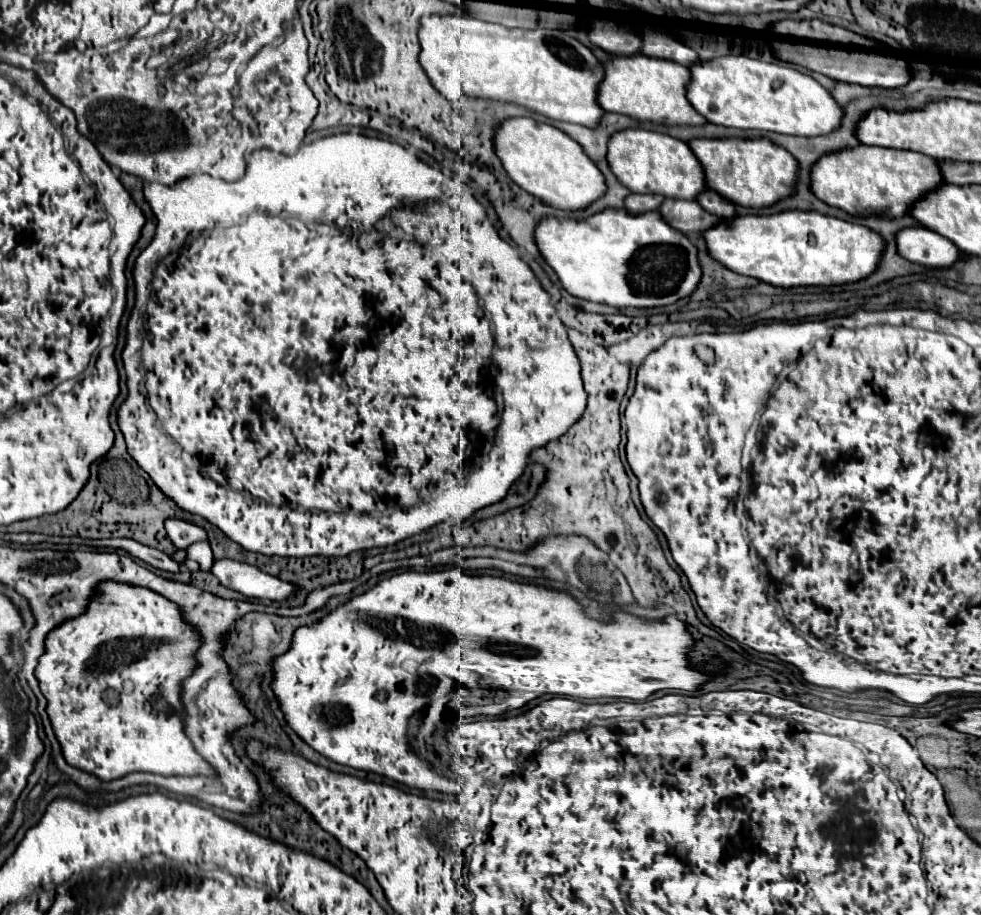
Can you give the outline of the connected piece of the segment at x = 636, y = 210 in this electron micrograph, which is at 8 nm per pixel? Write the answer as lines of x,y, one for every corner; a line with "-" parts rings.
629,194
625,198
625,208
631,214
641,214
641,212
649,212
649,210
657,210
663,202
663,196
659,194

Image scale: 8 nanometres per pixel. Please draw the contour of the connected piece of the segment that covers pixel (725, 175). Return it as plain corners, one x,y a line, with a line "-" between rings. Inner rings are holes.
695,138
689,148
697,156
705,172
709,190
723,194
733,204
747,208
763,208
791,194
795,184
797,162
785,148
775,146
767,138
757,140
727,140
727,138

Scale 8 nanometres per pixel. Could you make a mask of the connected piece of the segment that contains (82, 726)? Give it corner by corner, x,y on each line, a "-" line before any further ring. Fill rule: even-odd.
103,582
103,586
99,586
99,590
95,590
95,598
91,598
91,606
87,606
87,614
81,614
79,618
71,618
71,622
63,622
59,626
55,626
47,638
45,638
45,654
39,656
39,666
35,668
35,676
39,680
39,688
43,692
43,696
47,698
47,714
53,726
53,732
61,744
61,752
63,758
67,760
69,766
75,766
79,770
87,770
87,774
95,774
99,780
115,780
115,778
123,778
131,772
149,772
149,774
161,774
161,776
215,776
215,768
209,766
209,762
195,752
193,742
187,738
185,732
185,710
183,710
183,682
191,676
191,672
197,668
197,660
195,660
195,650
201,648
201,636
195,634
195,630
191,630
191,626
187,626
183,622
183,610
179,610
179,606
175,606
173,602
169,602
167,598
163,598
161,594
155,594
153,590
147,590
143,586
127,586
123,582
-
161,696
163,698
163,708
159,712
155,712
151,700

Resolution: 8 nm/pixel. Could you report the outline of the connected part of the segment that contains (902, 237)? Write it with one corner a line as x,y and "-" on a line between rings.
901,228
895,234
899,256
927,268
947,268
959,260
961,252
947,238
923,228

